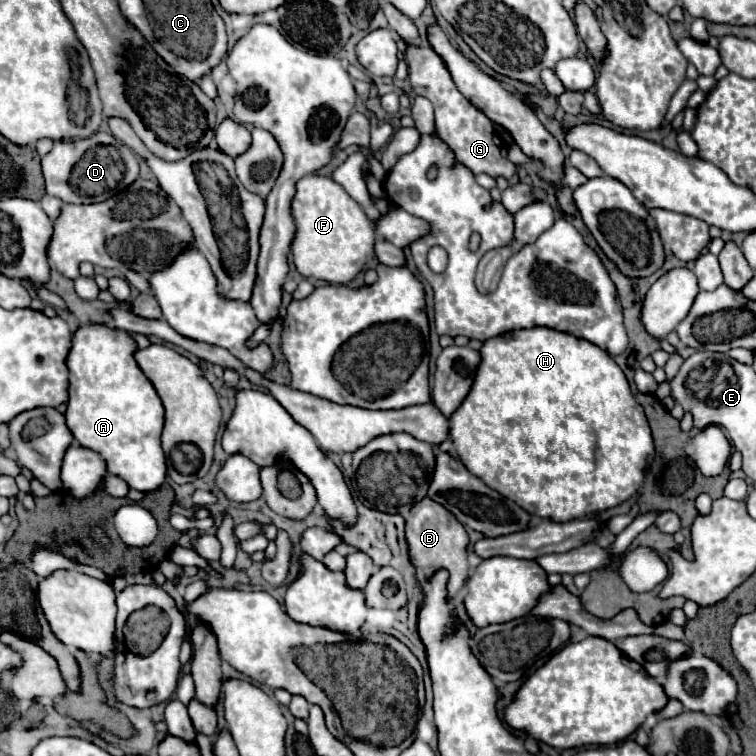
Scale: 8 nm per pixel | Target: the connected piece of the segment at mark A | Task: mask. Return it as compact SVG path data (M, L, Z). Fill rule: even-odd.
M89 323L73 333L67 355L69 369L69 401L67 425L73 437L87 449L97 451L111 475L119 475L137 491L155 491L165 481L165 453L161 449L163 405L153 387L135 361L137 343L131 333Z

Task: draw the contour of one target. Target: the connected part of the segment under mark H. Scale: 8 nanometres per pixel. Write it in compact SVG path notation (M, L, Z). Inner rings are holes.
M533 327L533 329L511 331L509 335L499 335L499 337L487 339L481 347L481 357L483 357L483 361L475 375L475 383L473 383L467 399L461 403L461 407L449 419L451 437L453 437L453 445L457 449L457 455L463 463L467 459L467 469L473 475L477 475L485 485L493 487L507 499L513 499L519 507L525 507L525 511L529 511L531 515L537 515L541 519L551 519L557 523L565 523L571 519L587 517L587 515L617 507L637 493L637 489L641 487L641 483L645 479L647 463L653 463L655 447L653 447L651 429L645 419L643 407L635 401L623 369L613 361L613 357L607 351L599 349L597 345L593 345L585 339L577 339L577 337L565 335L561 331L553 331L547 327Z

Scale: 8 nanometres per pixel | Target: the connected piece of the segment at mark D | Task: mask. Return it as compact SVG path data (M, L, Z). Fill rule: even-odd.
M101 131L87 137L87 139L79 139L79 141L55 141L51 153L47 153L41 159L41 165L43 165L45 183L47 183L47 193L53 197L59 197L63 203L99 203L99 201L105 201L105 199L113 197L115 193L123 191L125 187L129 187L139 175L139 161L133 155L133 151L129 151L129 147L119 143L113 135L101 133Z

